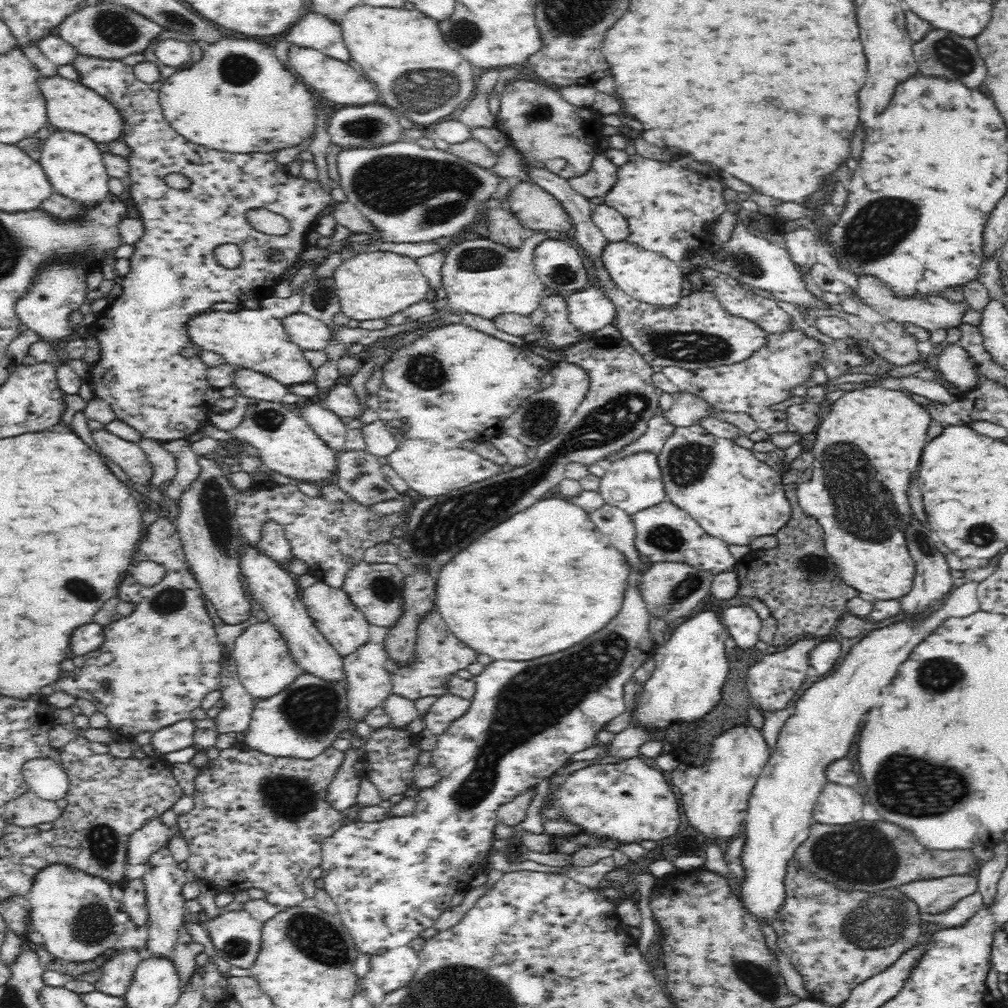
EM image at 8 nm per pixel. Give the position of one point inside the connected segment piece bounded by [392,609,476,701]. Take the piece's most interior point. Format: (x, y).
(439, 652)

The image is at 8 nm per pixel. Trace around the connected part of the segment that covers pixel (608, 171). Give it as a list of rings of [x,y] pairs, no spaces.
[[[610,143],[609,147],[605,148],[605,150],[596,152],[590,170],[586,174],[574,178],[566,178],[570,187],[578,192],[578,194],[584,196],[584,198],[593,199],[602,197],[603,194],[606,194],[614,186],[614,182],[616,182],[617,166],[608,158],[608,149],[611,149]]]

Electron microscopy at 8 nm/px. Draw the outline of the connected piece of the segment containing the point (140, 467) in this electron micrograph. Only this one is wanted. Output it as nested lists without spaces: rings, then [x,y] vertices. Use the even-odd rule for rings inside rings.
[[[106,428],[90,429],[90,434],[95,444],[100,446],[100,450],[109,460],[114,460],[133,482],[143,485],[148,482],[153,469],[144,450],[138,444],[124,440]]]

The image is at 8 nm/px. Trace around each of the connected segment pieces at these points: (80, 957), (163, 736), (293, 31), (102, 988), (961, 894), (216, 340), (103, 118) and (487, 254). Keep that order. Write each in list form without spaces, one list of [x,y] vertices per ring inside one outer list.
[[[52,865],[42,870],[26,896],[32,906],[35,939],[56,959],[66,962],[90,962],[110,954],[130,922],[122,903],[112,899],[111,889],[100,878],[69,870],[67,866]]]
[[[188,718],[154,731],[149,743],[152,752],[167,755],[169,752],[195,746],[192,736],[196,728],[192,724],[193,721]]]
[[[308,12],[304,20],[288,30],[284,42],[291,47],[318,50],[330,58],[344,63],[350,62],[351,54],[340,32],[340,27],[330,21]]]
[[[126,949],[107,961],[101,969],[101,977],[95,982],[95,990],[110,996],[124,997],[129,991],[136,964],[143,954]]]
[[[976,876],[913,881],[906,883],[902,889],[919,906],[922,914],[936,916],[952,908],[959,900],[976,893]]]
[[[298,290],[285,299],[267,296],[260,302],[260,310],[241,307],[235,313],[212,311],[194,319],[190,325],[190,336],[196,345],[222,356],[230,366],[260,373],[287,390],[316,384],[316,368],[306,359],[306,352],[292,342],[281,323],[284,316],[296,313],[302,302],[303,293]]]
[[[58,74],[54,76],[40,75],[37,80],[36,85],[40,88],[44,102],[46,102],[46,118],[52,128],[69,134],[80,134],[96,144],[110,143],[121,136],[120,115],[98,93],[84,88],[76,81],[64,80]]]
[[[540,232],[524,240],[524,248],[508,251],[490,238],[462,241],[450,245],[444,251],[440,266],[440,287],[442,297],[446,297],[446,310],[450,316],[480,316],[486,320],[503,314],[530,316],[547,293],[540,279],[534,273],[532,254],[534,248],[548,238],[558,238],[556,232]]]

